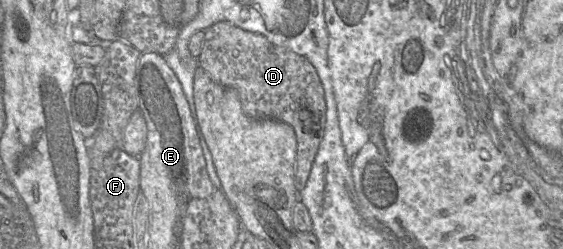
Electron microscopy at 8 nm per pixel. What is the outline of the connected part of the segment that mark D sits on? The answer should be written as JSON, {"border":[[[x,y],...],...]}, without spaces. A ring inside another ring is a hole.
{"border":[[[226,21],[218,22],[204,31],[204,44],[198,57],[200,67],[220,85],[235,89],[243,111],[251,118],[274,119],[293,128],[297,140],[295,183],[299,193],[307,184],[326,126],[324,88],[315,68],[303,56],[271,43],[261,34],[245,31]]]}

